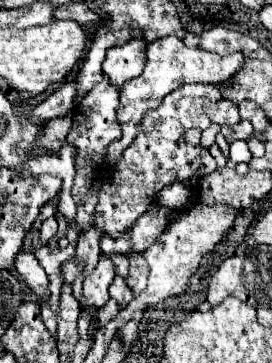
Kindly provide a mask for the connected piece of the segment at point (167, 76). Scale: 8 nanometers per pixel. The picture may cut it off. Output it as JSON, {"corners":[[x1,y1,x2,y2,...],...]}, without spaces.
{"corners":[[165,36,161,40,155,40,151,44,147,44,145,50,145,68,143,74,129,80,127,84,123,84,121,88,121,100,119,100,119,112,117,112,117,120,121,124,123,136,119,142,111,144,107,150,107,164,113,164,115,160,119,160,119,156,123,154,123,150,133,142,133,138,137,136,137,126,141,124,143,114,149,108,157,108,161,104,161,100,177,90,183,84,219,84,229,80,241,66,243,66,243,54,235,52,229,56,219,56,215,52,205,52,201,48,187,48,183,44,183,40,179,40,177,36]]}

